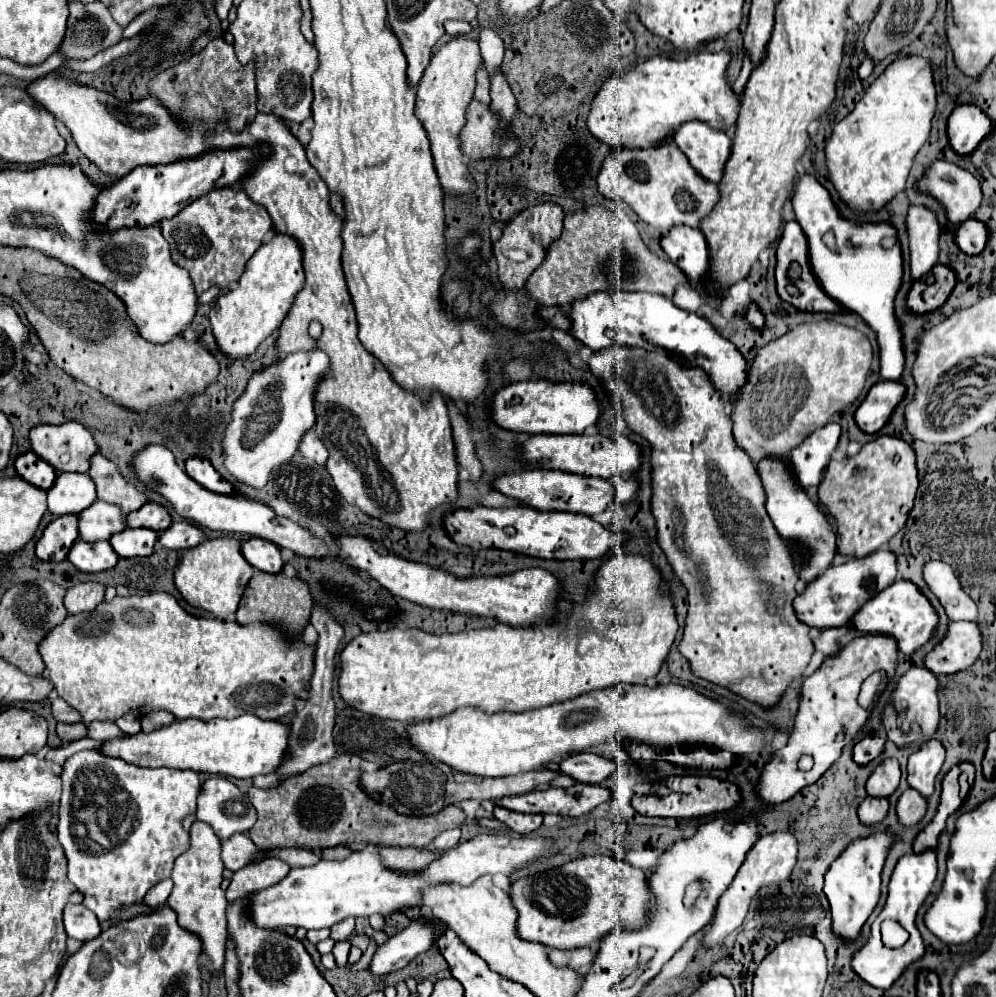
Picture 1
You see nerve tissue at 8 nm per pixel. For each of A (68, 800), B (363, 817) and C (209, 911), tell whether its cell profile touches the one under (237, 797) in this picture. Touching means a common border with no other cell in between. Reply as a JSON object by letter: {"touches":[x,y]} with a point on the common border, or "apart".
{"A":{"touches":[191,812]},"B":{"touches":[255,811]},"C":{"touches":[207,825]}}

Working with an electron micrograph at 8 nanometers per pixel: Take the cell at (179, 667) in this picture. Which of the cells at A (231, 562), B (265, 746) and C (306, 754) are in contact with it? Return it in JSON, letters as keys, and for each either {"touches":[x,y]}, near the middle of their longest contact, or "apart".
{"A":{"touches":[223,619]},"B":{"touches":[226,718]},"C":{"touches":[309,678]}}

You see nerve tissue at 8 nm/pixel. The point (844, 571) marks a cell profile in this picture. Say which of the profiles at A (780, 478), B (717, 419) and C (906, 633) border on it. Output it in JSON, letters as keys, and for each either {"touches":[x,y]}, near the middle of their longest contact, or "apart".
{"A":{"touches":[818,575]},"B":{"touches":[795,612]},"C":{"touches":[868,599]}}

